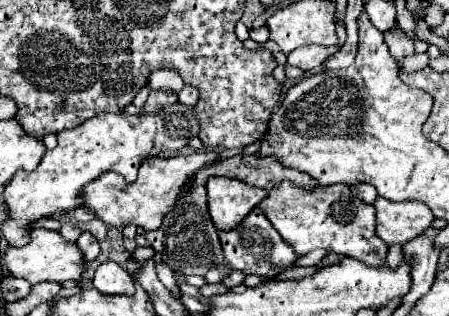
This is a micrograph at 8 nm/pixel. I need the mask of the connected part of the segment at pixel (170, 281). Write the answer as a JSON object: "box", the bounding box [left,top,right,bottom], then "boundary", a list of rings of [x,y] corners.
{"box":[155,262,181,298],"boundary":[[[157,262],[155,270],[159,280],[165,285],[165,287],[173,292],[173,298],[181,298],[181,292],[176,284],[176,274],[175,272],[163,262]]]}

